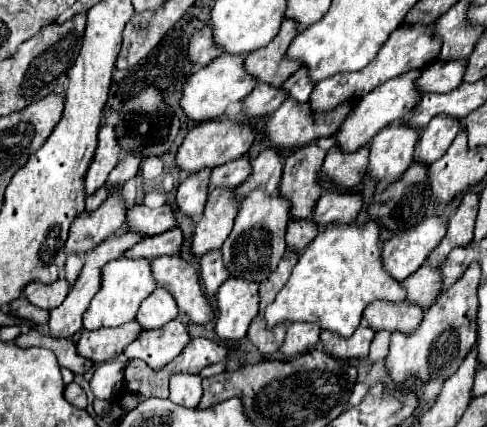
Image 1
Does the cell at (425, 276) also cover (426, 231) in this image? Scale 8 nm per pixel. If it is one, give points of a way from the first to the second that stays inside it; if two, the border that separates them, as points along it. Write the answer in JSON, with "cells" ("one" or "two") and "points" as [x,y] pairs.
{"cells":"two","points":[[400,282],[411,277],[427,262]]}

